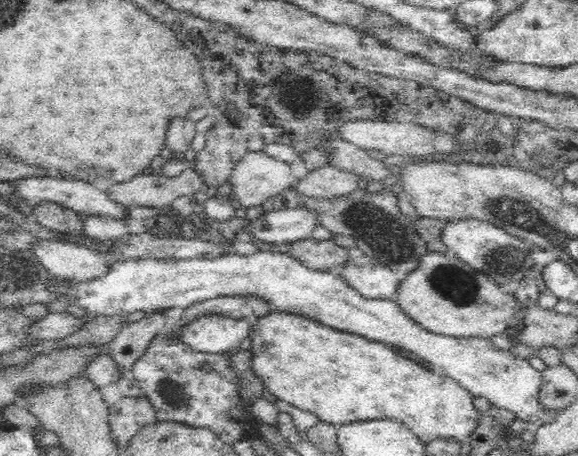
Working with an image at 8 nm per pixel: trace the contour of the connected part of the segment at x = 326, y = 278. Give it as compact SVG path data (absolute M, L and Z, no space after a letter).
M258 251L257 253L252 254L244 254L239 255L232 252L231 254L221 255L217 257L207 257L207 258L195 258L195 259L186 259L186 260L153 260L153 259L144 259L144 260L125 260L125 261L116 261L110 265L109 273L106 276L92 279L88 282L73 282L70 286L59 286L58 291L62 291L64 293L64 297L70 297L73 303L76 303L77 306L84 308L86 313L91 313L91 315L122 315L133 313L134 311L144 311L151 313L151 311L161 311L161 309L169 309L169 307L181 307L183 309L189 307L189 305L193 305L195 303L199 303L199 301L205 301L207 299L211 299L213 297L221 297L221 296L255 296L259 299L265 300L267 305L273 308L275 311L279 312L287 312L290 314L297 314L300 316L305 316L311 318L327 327L331 327L333 329L339 329L343 331L347 331L349 333L357 333L361 337L367 338L367 340L371 341L379 341L383 342L387 345L390 345L395 350L400 351L401 353L413 356L422 362L425 367L427 367L433 373L437 373L441 376L447 376L459 383L459 385L463 386L465 389L469 390L474 396L477 397L486 397L489 399L489 402L496 406L497 408L504 408L509 412L512 412L516 415L517 419L522 421L526 421L530 427L539 427L543 425L543 421L541 421L541 417L547 417L547 411L549 408L545 408L541 402L539 402L539 392L541 391L542 384L542 373L537 369L534 369L531 364L529 364L528 359L519 359L519 357L515 357L511 351L501 351L495 347L490 339L483 339L481 337L454 337L451 335L443 334L443 333L433 333L428 329L425 329L422 325L419 325L414 319L411 319L410 315L407 315L401 306L397 302L393 302L389 299L375 299L369 297L363 297L354 287L351 287L339 274L333 273L333 271L325 271L322 270L313 270L309 269L306 265L303 265L302 262L295 258L291 257L287 253L281 252L271 252L271 251Z

